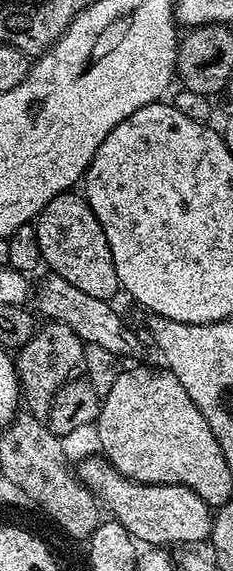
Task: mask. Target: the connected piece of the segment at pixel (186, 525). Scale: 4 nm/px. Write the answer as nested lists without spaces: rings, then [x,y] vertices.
[[[103,455],[88,456],[80,464],[78,479],[81,484],[90,489],[97,501],[105,509],[110,511],[111,519],[117,520],[126,530],[132,539],[144,546],[173,546],[172,544],[186,544],[182,546],[196,546],[199,540],[207,541],[212,535],[212,522],[214,519],[213,509],[198,494],[194,494],[192,488],[181,484],[139,484],[136,480],[126,478],[116,469]]]

